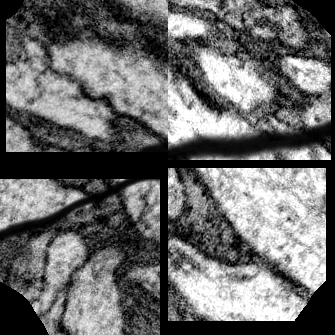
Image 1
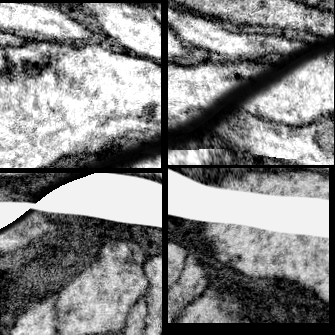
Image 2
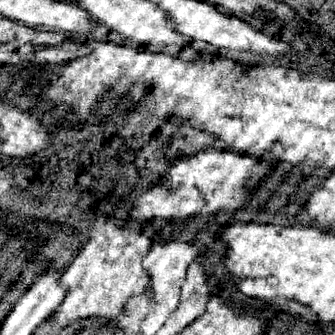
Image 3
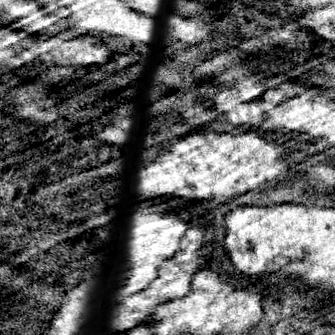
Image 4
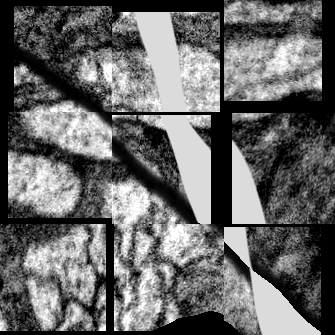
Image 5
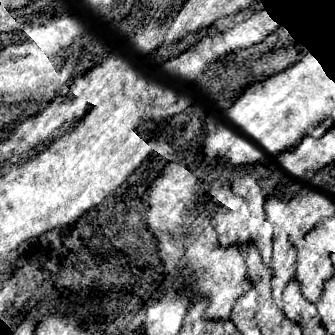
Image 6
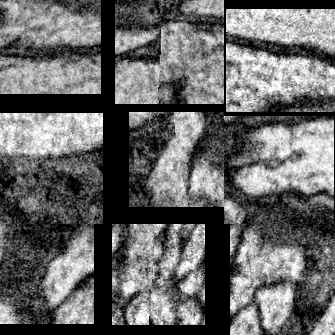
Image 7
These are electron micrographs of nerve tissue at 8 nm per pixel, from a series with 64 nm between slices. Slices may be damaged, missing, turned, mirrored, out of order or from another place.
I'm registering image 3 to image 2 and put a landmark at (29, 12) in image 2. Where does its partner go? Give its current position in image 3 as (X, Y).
(51, 12)

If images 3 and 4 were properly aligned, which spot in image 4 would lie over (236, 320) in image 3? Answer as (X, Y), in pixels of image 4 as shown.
(223, 300)

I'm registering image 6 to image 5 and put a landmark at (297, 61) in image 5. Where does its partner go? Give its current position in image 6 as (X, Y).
(31, 199)

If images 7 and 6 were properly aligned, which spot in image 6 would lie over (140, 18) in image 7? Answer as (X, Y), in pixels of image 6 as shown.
(69, 32)

